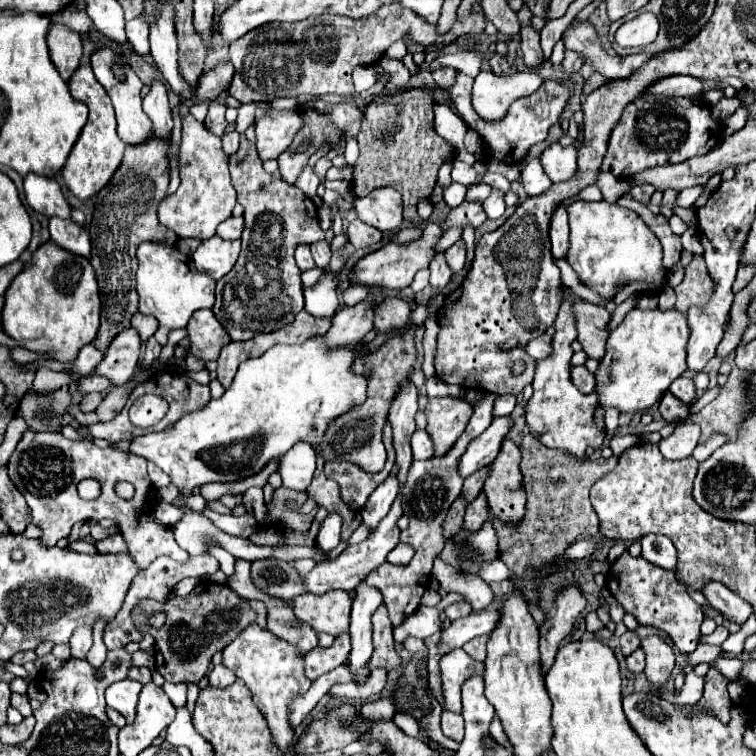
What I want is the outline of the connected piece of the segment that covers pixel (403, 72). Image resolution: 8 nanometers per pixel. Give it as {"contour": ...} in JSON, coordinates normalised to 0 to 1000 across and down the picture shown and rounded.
{"contour":[[[516,78],[513,81],[513,86],[516,86],[516,104],[513,104],[513,110],[511,110],[511,126],[521,126],[524,120],[529,120],[537,110],[540,110],[540,104],[542,104],[542,97],[540,97],[540,91],[534,89],[534,83],[532,81],[526,81],[526,78]]]}

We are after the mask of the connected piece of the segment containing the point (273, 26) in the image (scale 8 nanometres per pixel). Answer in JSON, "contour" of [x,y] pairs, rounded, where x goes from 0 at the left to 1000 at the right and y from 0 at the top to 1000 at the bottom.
{"contour":[[[516,4],[503,9],[497,20],[487,20],[487,25],[460,25],[452,20],[423,20],[410,22],[397,30],[354,30],[349,36],[336,38],[333,44],[323,46],[317,54],[312,52],[304,60],[304,83],[310,86],[310,104],[304,110],[302,123],[312,128],[317,136],[331,134],[349,134],[362,128],[394,128],[394,126],[410,126],[410,123],[442,123],[450,128],[468,131],[471,139],[476,139],[476,128],[468,120],[466,112],[466,94],[471,86],[492,86],[497,83],[508,67],[534,46],[542,46],[545,54],[553,60],[590,60],[595,54],[603,54],[608,46],[632,46],[640,41],[640,25],[638,20],[624,17],[614,30],[601,30],[601,36],[590,46],[577,46],[577,36],[561,30],[558,22],[553,22],[542,12],[532,12],[526,4]]]}

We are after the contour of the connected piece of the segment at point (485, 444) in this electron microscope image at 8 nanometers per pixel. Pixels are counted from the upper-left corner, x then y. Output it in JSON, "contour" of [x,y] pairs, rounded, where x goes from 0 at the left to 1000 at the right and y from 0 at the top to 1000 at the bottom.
{"contour":[[[656,552],[651,557],[651,562],[619,589],[616,599],[608,604],[608,612],[606,612],[606,623],[608,623],[611,634],[616,634],[619,628],[624,628],[632,620],[643,618],[646,612],[651,612],[651,607],[661,597],[661,589],[664,589],[669,573],[675,570],[675,565],[677,565],[675,552]]]}

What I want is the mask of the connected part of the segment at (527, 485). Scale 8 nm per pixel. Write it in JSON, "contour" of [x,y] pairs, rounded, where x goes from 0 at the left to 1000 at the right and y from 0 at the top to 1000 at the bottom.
{"contour":[[[696,575],[690,589],[690,647],[696,652],[696,681],[683,694],[672,694],[653,687],[661,739],[677,755],[675,769],[696,790],[698,800],[709,803],[714,798],[714,774],[738,750],[762,750],[765,742],[738,739],[746,729],[765,713],[791,705],[791,684],[780,668],[780,644],[810,623],[817,604],[807,607],[762,607],[754,599],[725,594],[704,575]]]}

